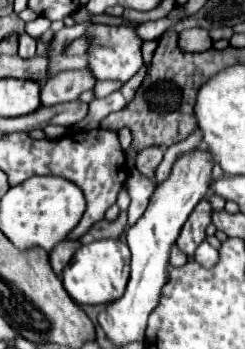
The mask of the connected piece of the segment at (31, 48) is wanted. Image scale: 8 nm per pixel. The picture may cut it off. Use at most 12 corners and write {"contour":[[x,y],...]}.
{"contour":[[20,35],[18,55],[30,59],[36,55],[36,39]]}

